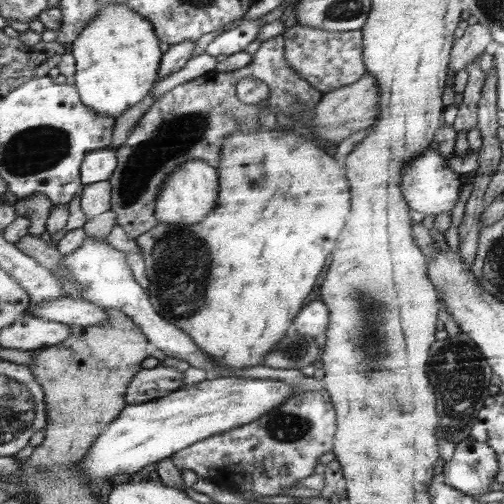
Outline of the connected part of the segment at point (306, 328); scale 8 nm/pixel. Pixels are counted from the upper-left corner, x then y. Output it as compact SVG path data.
M311 301L297 314L297 318L294 319L294 329L304 336L317 338L328 331L329 314L329 307L325 301Z

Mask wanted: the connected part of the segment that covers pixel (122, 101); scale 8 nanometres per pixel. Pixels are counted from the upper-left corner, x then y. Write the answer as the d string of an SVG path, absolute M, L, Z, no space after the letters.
M111 2L103 7L74 40L70 52L75 58L74 80L81 100L92 108L98 117L119 117L128 108L144 100L158 81L158 66L161 66L160 56L162 56L160 37L156 35L152 21L146 20L145 16L130 8L128 4Z

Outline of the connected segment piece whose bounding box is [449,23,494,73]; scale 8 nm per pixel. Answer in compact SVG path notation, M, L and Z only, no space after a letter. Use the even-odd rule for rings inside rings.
M480 23L468 25L463 36L454 41L453 58L449 63L450 70L456 73L466 68L478 59L479 54L486 51L493 41L493 33L490 32L489 25Z

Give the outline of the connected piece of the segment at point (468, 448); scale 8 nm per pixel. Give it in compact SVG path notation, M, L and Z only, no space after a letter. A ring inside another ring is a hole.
M466 438L455 446L453 457L444 467L444 484L470 495L482 496L496 481L500 463L495 449L485 441Z

